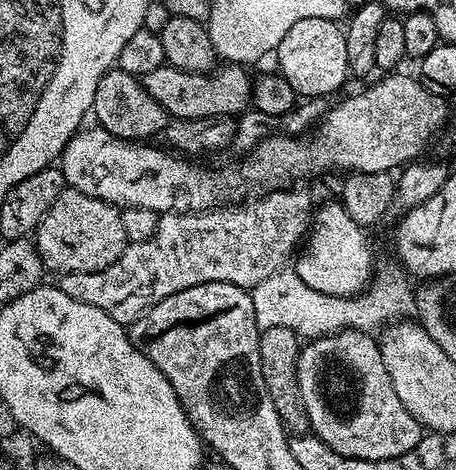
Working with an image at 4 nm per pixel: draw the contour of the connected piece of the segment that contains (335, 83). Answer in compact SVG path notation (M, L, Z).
M304 18L296 22L276 50L277 71L302 98L330 98L350 76L345 31L328 18Z

